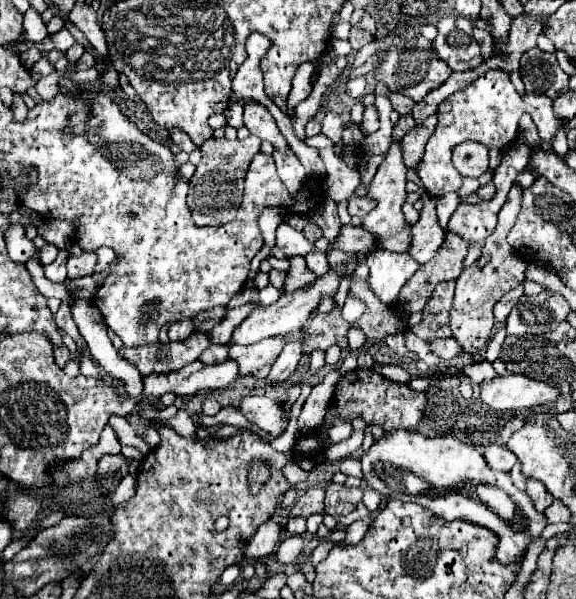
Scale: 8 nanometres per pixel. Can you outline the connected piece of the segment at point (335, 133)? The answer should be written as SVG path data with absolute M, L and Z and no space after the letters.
M328 111L328 113L326 113L326 117L324 117L324 121L322 121L322 131L320 131L320 133L324 133L326 137L332 137L332 139L334 139L334 143L340 143L342 129L344 129L344 125L342 125L340 115L338 115L338 113Z

